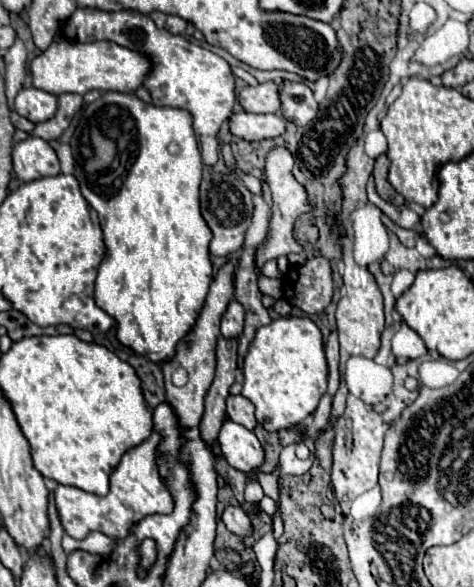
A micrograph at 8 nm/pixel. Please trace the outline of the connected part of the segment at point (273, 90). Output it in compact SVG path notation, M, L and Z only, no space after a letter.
M264 82L258 86L246 86L238 94L238 102L246 112L268 114L280 110L280 86L276 82Z

